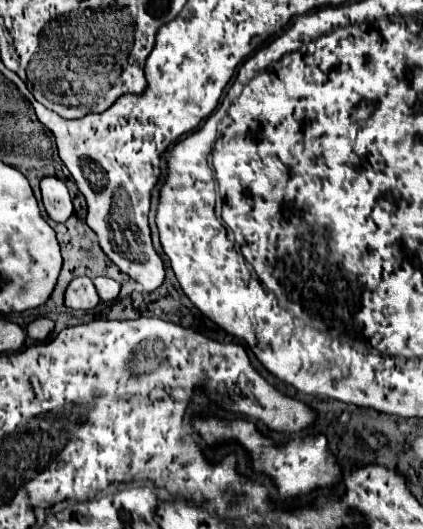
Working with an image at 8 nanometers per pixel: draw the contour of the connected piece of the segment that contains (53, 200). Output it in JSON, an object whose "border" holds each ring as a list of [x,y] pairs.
{"border":[[[44,178],[40,182],[40,188],[42,188],[42,202],[48,216],[54,222],[66,222],[72,216],[74,206],[64,182],[58,178]]]}

